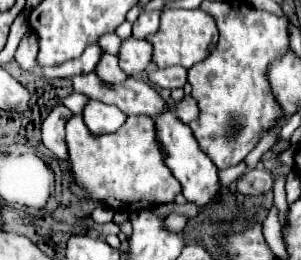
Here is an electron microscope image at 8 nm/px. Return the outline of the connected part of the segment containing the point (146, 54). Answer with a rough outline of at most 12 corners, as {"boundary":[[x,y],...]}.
{"boundary":[[128,37],[118,57],[124,73],[138,75],[152,59],[148,41]]}

